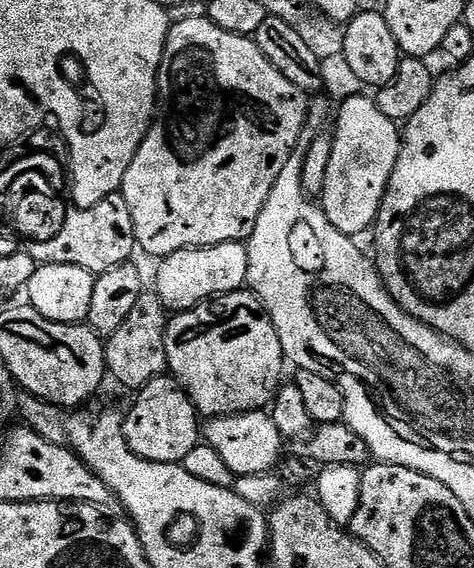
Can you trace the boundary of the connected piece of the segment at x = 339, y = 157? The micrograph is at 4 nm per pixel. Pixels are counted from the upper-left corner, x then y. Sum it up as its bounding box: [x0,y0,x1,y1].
[318,97,402,236]

